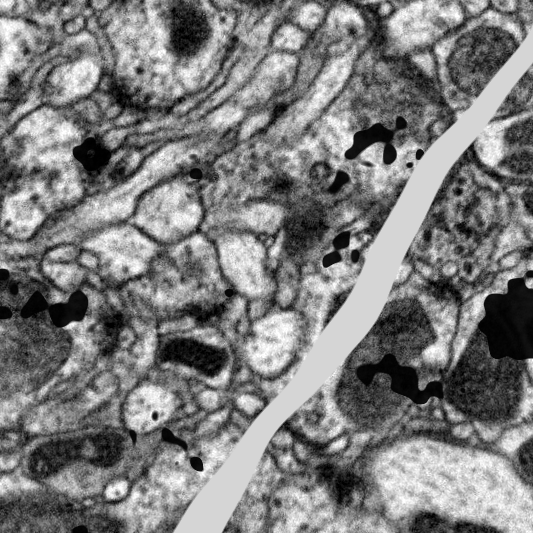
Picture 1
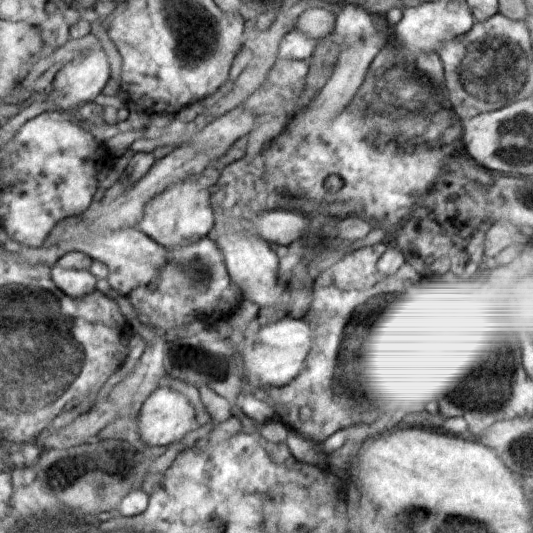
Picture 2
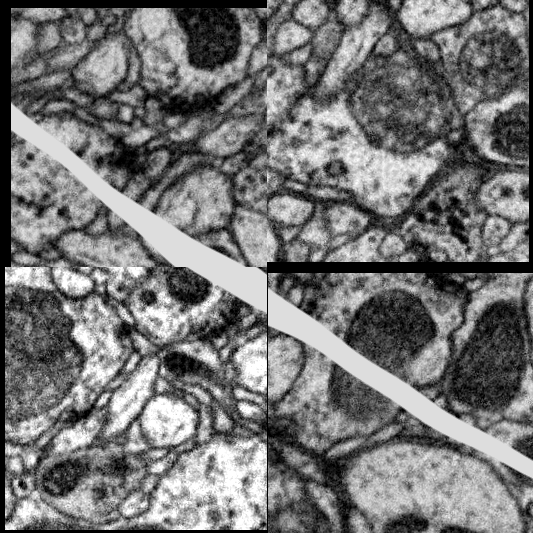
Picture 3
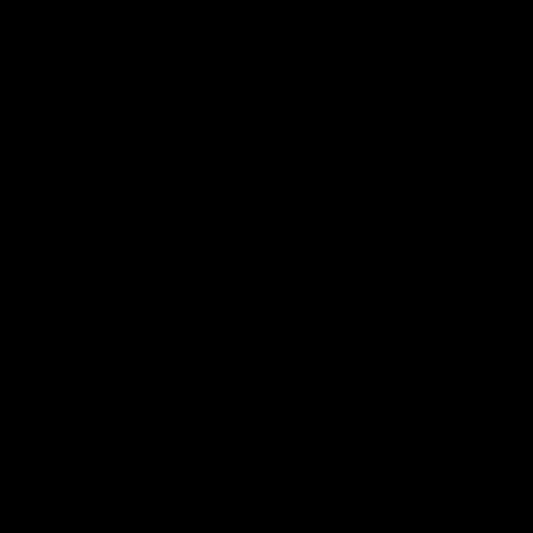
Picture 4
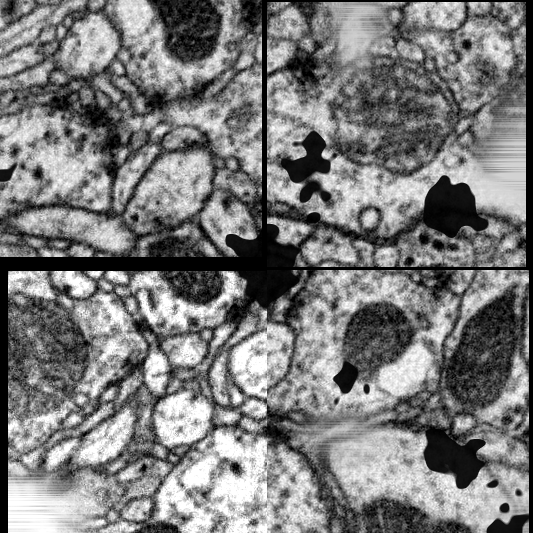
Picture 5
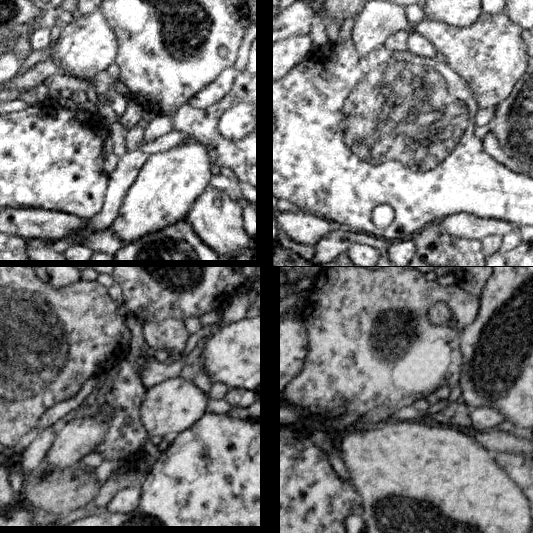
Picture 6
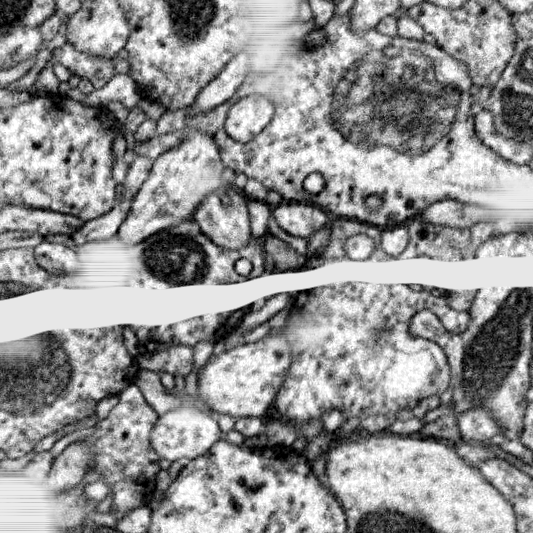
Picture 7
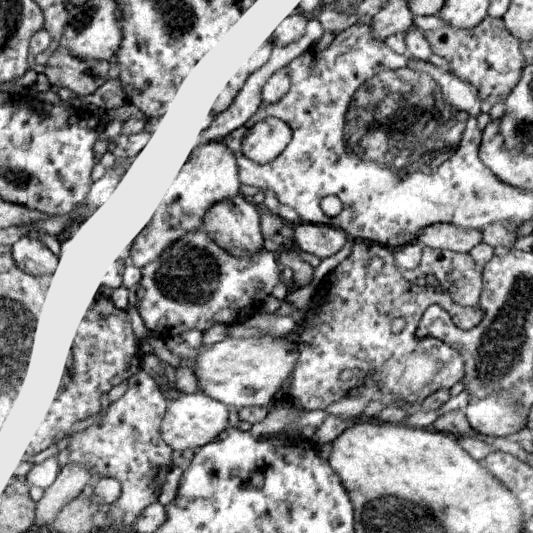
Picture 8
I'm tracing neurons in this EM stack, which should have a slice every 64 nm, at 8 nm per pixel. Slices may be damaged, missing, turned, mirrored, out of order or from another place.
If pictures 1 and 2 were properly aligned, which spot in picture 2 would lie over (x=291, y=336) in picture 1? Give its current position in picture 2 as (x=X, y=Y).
(x=304, y=346)

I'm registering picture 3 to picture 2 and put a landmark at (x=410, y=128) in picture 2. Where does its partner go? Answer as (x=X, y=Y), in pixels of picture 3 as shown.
(x=410, y=117)

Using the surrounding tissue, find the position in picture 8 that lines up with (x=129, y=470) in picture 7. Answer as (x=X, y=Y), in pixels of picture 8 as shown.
(x=140, y=464)

